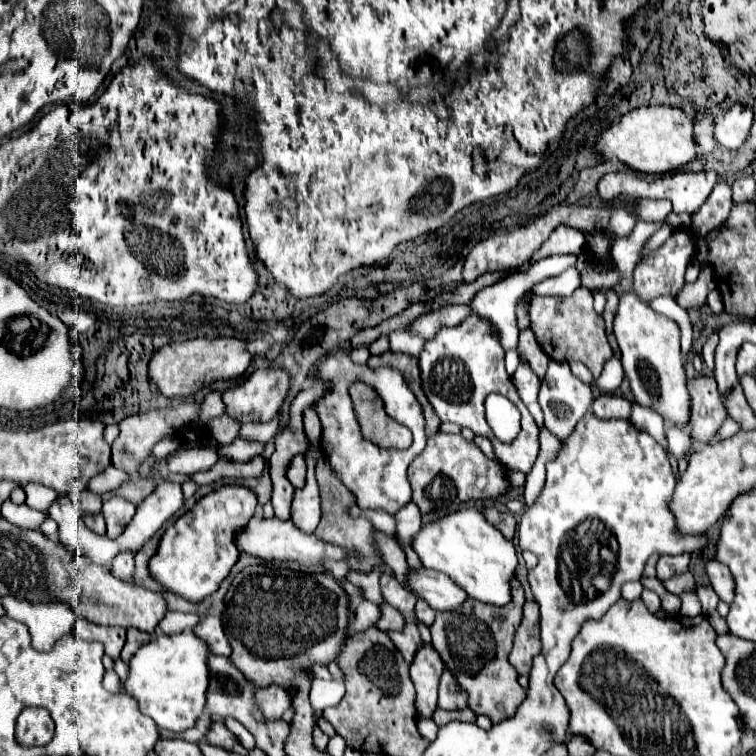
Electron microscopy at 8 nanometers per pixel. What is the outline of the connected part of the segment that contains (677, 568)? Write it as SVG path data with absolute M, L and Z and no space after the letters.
M662 555L658 559L658 565L656 565L656 577L660 581L666 581L668 577L674 577L674 575L680 575L680 573L686 573L688 569L688 563L690 563L690 555L676 555L676 557L670 557L670 555Z

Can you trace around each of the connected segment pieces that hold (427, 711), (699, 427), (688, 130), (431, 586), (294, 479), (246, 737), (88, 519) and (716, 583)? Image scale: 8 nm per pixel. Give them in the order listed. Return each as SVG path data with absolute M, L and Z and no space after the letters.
M420 645L410 665L410 677L416 687L416 709L420 717L432 717L438 699L438 679L442 675L444 661L432 645Z
M700 375L690 379L686 385L692 401L692 417L688 421L688 425L692 427L690 435L696 441L710 443L728 417L716 379L712 375Z
M648 105L630 111L610 129L606 129L598 141L596 149L606 157L618 157L626 165L634 167L642 173L668 173L674 171L698 155L698 145L694 139L694 117L690 117L680 107L664 107L664 105Z
M426 567L408 571L408 587L416 597L424 599L436 611L458 609L468 597L464 589L460 589L450 577Z
M296 455L296 457L290 461L288 469L286 469L286 477L288 477L288 481L290 481L296 489L300 489L300 487L304 487L304 475L306 475L304 455Z
M226 717L224 723L226 723L226 727L238 737L238 741L240 741L248 751L252 751L252 749L256 747L256 739L252 737L252 733L250 733L240 721L236 721L236 719L232 719L232 717Z
M96 513L96 515L83 514L82 519L85 525L88 525L88 529L92 529L94 533L100 533L100 535L106 532L106 523L102 513Z
M710 561L706 565L706 573L708 573L710 585L718 593L718 597L722 601L726 601L726 603L732 603L732 597L734 597L734 577L732 577L730 569L724 563L720 563L720 561Z

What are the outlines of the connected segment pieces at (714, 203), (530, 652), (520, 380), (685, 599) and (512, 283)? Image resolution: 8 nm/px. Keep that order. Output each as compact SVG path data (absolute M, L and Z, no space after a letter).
M718 183L710 193L710 197L704 201L704 205L692 215L692 225L690 225L692 231L696 235L710 233L714 227L722 225L728 219L730 207L732 207L730 185Z
M526 601L524 617L510 651L510 663L516 671L530 671L536 653L540 653L540 607L534 601Z
M518 365L516 373L512 375L512 381L514 381L514 385L516 385L518 393L520 393L520 399L524 401L524 405L532 413L536 425L544 427L544 413L542 413L540 403L538 403L538 389L540 389L538 375L530 367Z
M696 593L680 595L680 599L682 599L682 615L684 615L684 617L696 617L696 615L702 613L702 609L700 609L700 601L698 601Z
M554 255L554 257L546 257L546 259L540 259L536 261L526 273L512 273L512 275L506 275L506 277L500 277L494 285L488 285L484 289L480 289L474 299L468 303L470 309L472 309L472 315L488 321L492 325L492 335L500 341L502 349L504 351L510 351L516 347L518 343L518 317L516 317L516 305L518 305L518 299L524 295L526 289L534 287L536 283L540 283L542 279L546 277L554 277L554 275L560 275L562 271L566 271L570 265L576 263L576 255Z

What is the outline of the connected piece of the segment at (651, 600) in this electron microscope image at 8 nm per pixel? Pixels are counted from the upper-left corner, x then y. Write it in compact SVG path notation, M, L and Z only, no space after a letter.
M644 588L641 599L652 614L655 614L660 609L661 601L655 592Z

